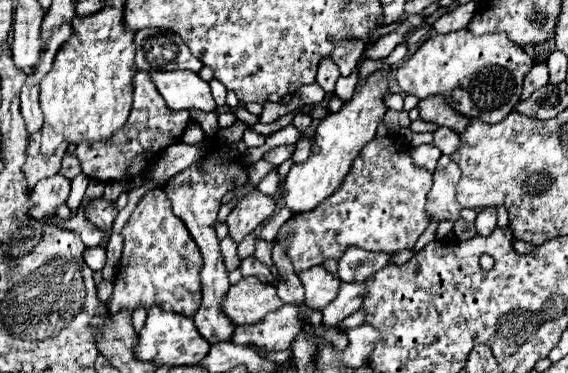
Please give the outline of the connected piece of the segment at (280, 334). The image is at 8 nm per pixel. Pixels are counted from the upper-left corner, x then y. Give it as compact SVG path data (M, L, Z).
M284 304L278 312L270 312L270 316L264 316L262 322L240 328L234 332L234 344L244 344L244 346L260 346L268 352L276 350L286 350L290 348L292 340L300 332L300 320L308 318L315 327L317 334L326 339L334 348L344 350L348 344L346 334L330 334L321 325L322 313L320 310L312 310L304 306L304 312L296 310L296 306Z

